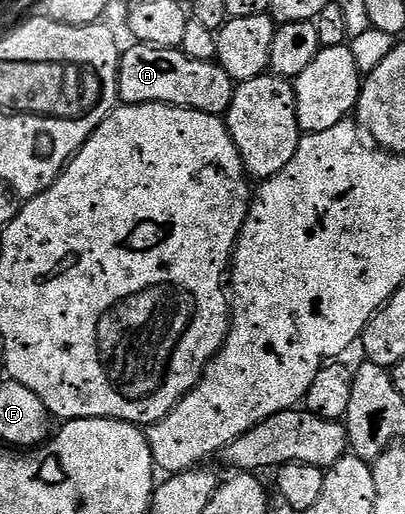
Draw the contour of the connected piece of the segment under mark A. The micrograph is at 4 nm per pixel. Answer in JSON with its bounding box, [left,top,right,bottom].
[119,44,236,115]

